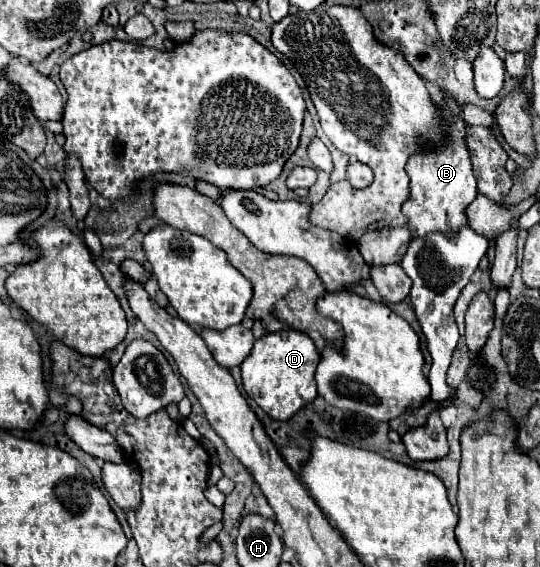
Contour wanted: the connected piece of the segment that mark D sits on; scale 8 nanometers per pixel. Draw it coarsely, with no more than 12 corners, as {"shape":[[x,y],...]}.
{"shape":[[295,329],[243,359],[245,393],[275,421],[317,397],[319,353]]}

